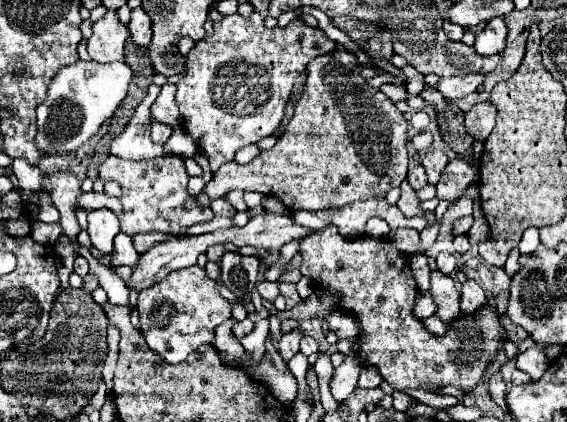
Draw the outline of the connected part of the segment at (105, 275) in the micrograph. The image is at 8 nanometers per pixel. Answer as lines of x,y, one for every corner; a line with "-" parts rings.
82,247
79,255
85,257
89,261
89,273
97,277
99,285
106,291
108,300
112,304
128,305
128,290
124,280
122,280
115,272
110,271
109,267
102,266
86,247

